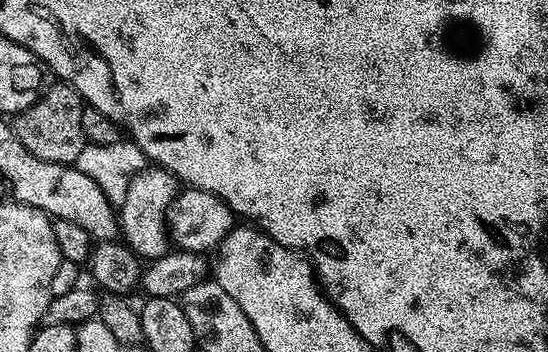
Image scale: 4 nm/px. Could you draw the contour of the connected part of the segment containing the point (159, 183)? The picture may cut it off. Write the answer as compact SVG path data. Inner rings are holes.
M145 166L129 182L124 204L118 208L118 228L123 243L145 261L151 262L170 251L168 208L178 193L178 181L159 166Z

